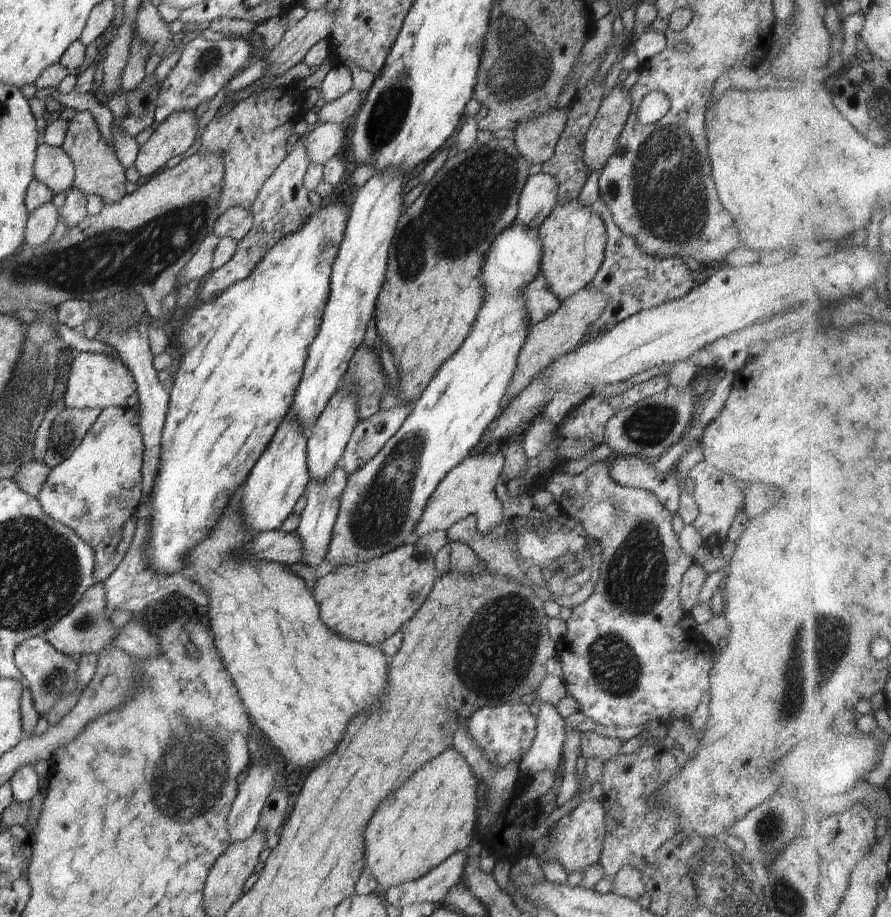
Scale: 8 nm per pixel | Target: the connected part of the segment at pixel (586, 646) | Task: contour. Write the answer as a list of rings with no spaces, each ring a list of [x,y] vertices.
[[[596,462],[588,466],[583,472],[577,475],[569,475],[568,473],[555,473],[547,480],[545,488],[548,489],[553,496],[553,500],[561,505],[562,510],[572,515],[573,519],[580,520],[584,525],[585,531],[600,543],[602,548],[602,560],[599,570],[599,577],[596,581],[593,593],[590,598],[575,606],[571,611],[570,618],[566,621],[567,632],[560,640],[555,641],[556,658],[560,661],[563,670],[562,680],[565,682],[567,694],[574,697],[581,704],[580,712],[588,716],[590,720],[604,726],[604,728],[626,728],[628,726],[644,726],[646,722],[660,721],[666,725],[672,723],[673,720],[688,720],[700,740],[705,735],[710,720],[709,702],[710,702],[710,681],[709,672],[717,661],[714,656],[713,649],[704,638],[692,633],[692,631],[684,630],[680,627],[682,618],[687,616],[685,608],[680,600],[681,582],[684,573],[694,564],[694,558],[688,556],[679,543],[679,536],[672,529],[671,518],[673,514],[663,505],[660,504],[658,497],[646,489],[635,489],[623,487],[618,484],[610,474],[610,469],[606,464]]]

